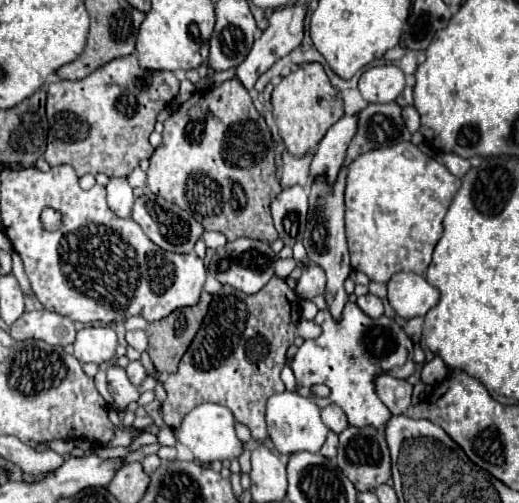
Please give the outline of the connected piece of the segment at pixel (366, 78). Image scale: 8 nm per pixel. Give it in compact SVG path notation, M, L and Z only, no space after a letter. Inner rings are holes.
M377 65L359 79L359 91L367 103L391 103L405 87L405 75L395 65Z

